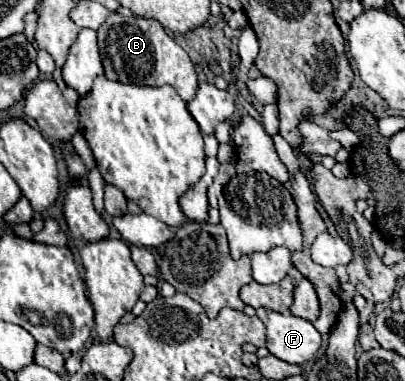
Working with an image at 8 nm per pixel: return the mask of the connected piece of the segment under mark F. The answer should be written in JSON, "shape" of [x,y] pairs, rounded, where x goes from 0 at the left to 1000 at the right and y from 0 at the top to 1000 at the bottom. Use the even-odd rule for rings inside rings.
{"shape":[[[667,816],[657,869],[662,921],[706,953],[751,958],[790,911],[790,874],[775,864],[775,853],[726,827]]]}

